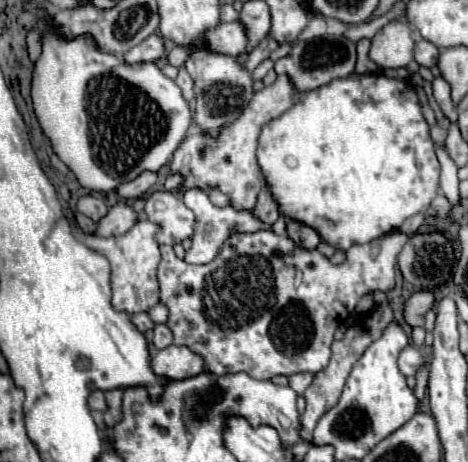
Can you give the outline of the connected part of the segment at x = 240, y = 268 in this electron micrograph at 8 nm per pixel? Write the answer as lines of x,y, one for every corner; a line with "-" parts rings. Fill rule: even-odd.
396,229
382,235
382,239
346,249
346,259
340,265
328,263
318,249
306,251
290,237
276,235
274,231
234,233
206,265
190,265
178,259
170,245
160,245
160,301
170,309
168,327
174,333
174,345
186,345
202,355
206,371
214,375
244,371
254,379
272,379
274,375
290,377
294,373
318,373
330,361
330,345
338,329
340,311
354,311
364,295
376,291
388,293
394,289
396,257
406,241
408,235

